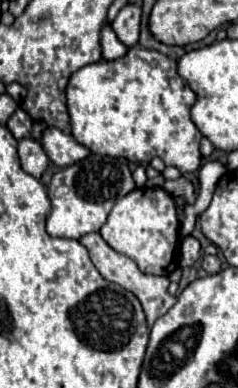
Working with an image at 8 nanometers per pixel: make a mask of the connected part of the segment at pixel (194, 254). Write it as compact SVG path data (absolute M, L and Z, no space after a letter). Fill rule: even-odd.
M193 235L185 237L181 243L181 267L191 267L199 257L201 257L199 241Z

